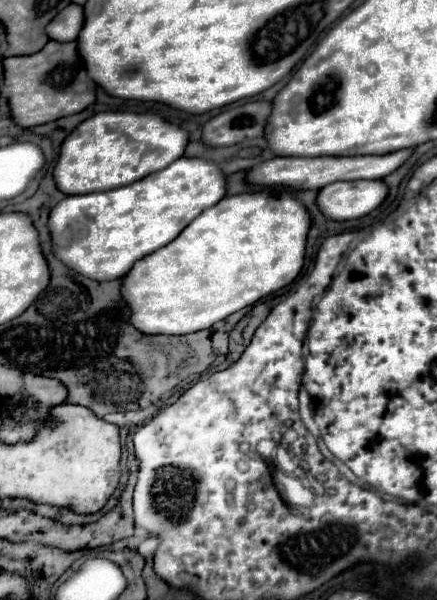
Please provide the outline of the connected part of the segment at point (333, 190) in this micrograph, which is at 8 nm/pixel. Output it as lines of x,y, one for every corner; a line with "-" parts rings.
384,180
334,182
320,190
318,206
326,218
356,220
376,210
388,196

